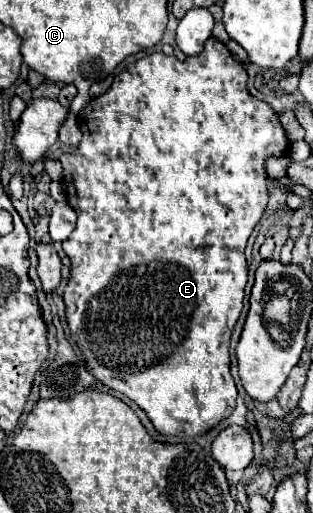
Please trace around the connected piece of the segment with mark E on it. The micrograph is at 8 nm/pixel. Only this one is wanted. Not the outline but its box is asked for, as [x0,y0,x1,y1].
[59,38,289,438]

